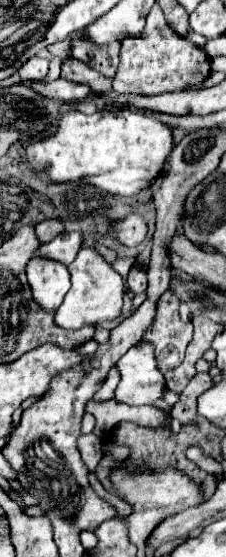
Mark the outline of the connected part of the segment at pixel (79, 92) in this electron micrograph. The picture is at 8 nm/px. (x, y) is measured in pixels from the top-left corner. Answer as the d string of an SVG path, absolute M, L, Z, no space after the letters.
M58 78L54 82L32 82L30 86L34 92L42 94L44 98L52 98L52 100L82 100L90 94L88 86L74 84L64 78Z

